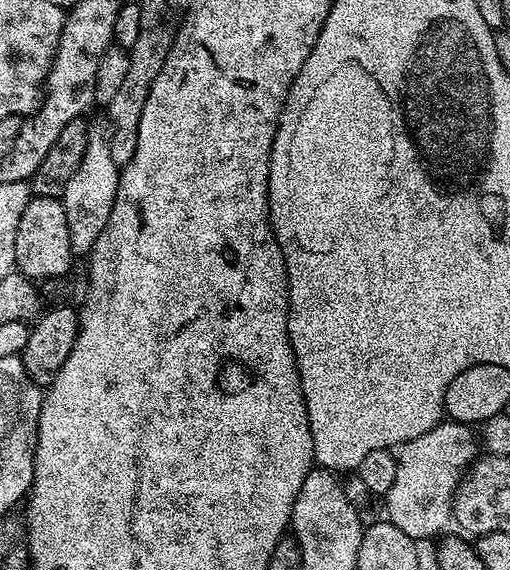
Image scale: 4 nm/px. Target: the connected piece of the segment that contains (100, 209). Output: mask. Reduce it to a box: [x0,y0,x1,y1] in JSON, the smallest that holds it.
[61,122,121,256]

